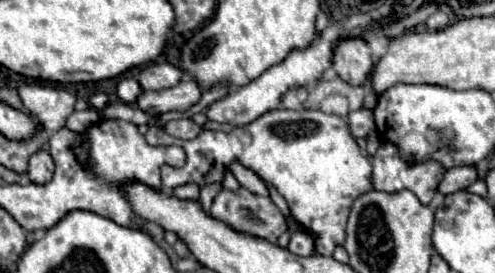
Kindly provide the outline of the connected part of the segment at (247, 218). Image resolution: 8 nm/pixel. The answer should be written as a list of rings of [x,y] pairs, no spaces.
[[[239,187],[237,191],[221,189],[219,195],[213,201],[213,207],[211,207],[209,215],[215,217],[215,219],[225,221],[229,227],[233,227],[237,231],[243,231],[243,233],[249,233],[249,235],[255,235],[255,237],[263,237],[263,239],[267,239],[271,243],[277,243],[279,235],[289,229],[287,217],[279,211],[279,207],[271,201],[271,197],[255,195],[245,187]]]

